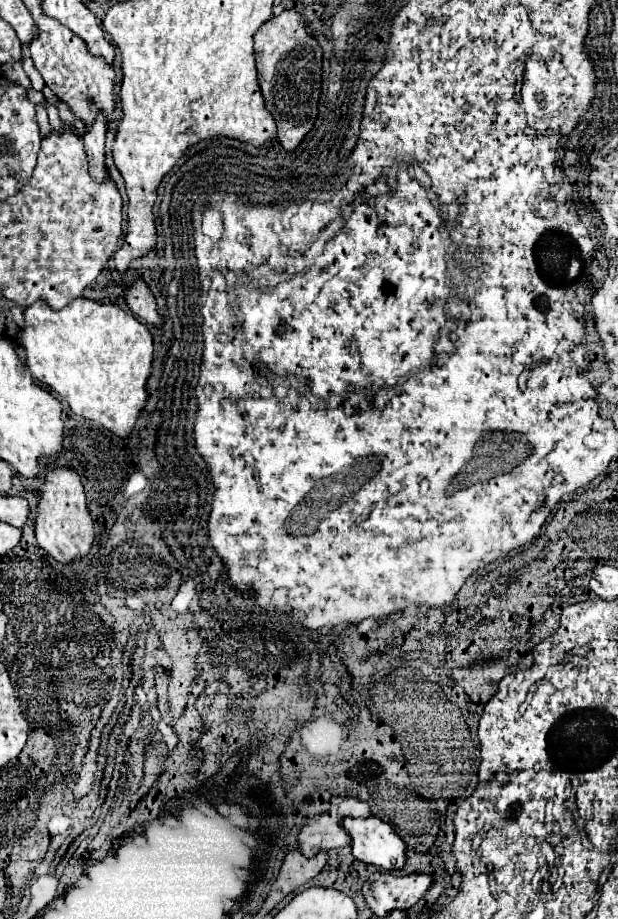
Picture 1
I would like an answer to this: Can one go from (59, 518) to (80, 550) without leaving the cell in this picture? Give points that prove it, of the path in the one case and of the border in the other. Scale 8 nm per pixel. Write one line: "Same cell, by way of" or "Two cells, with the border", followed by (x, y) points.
Same cell, by way of (59, 531), (82, 546)

